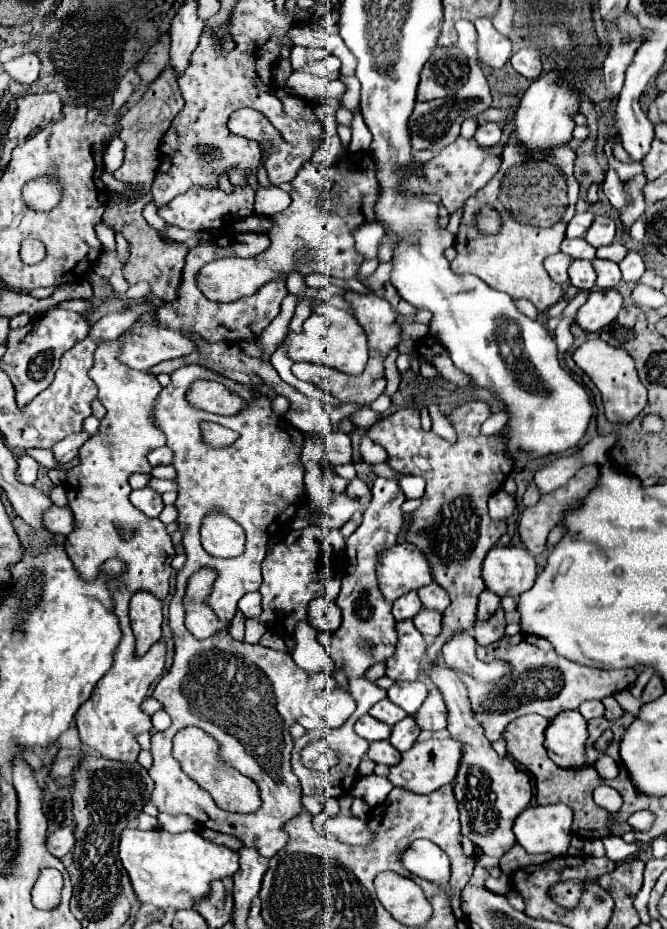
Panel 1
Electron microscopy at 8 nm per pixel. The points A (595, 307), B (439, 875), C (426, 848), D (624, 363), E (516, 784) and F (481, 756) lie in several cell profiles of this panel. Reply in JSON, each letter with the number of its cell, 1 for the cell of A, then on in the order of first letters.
{"A":1,"B":2,"C":2,"D":3,"E":4,"F":4}

